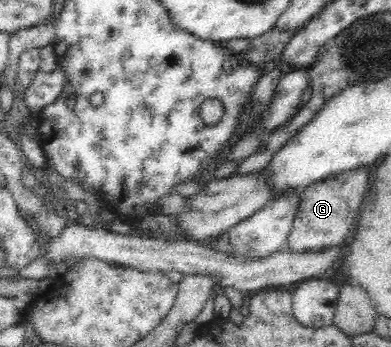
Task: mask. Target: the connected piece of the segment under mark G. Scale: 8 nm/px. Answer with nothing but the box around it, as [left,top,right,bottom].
[284,166,370,254]

